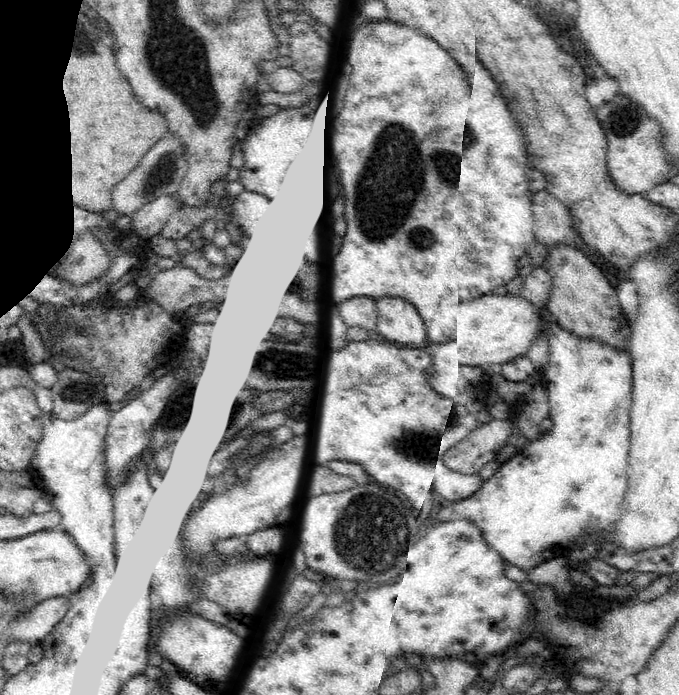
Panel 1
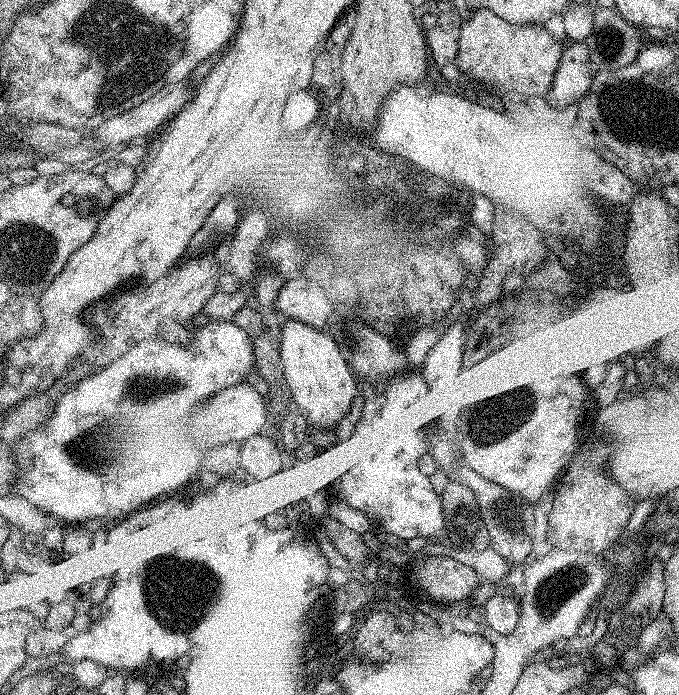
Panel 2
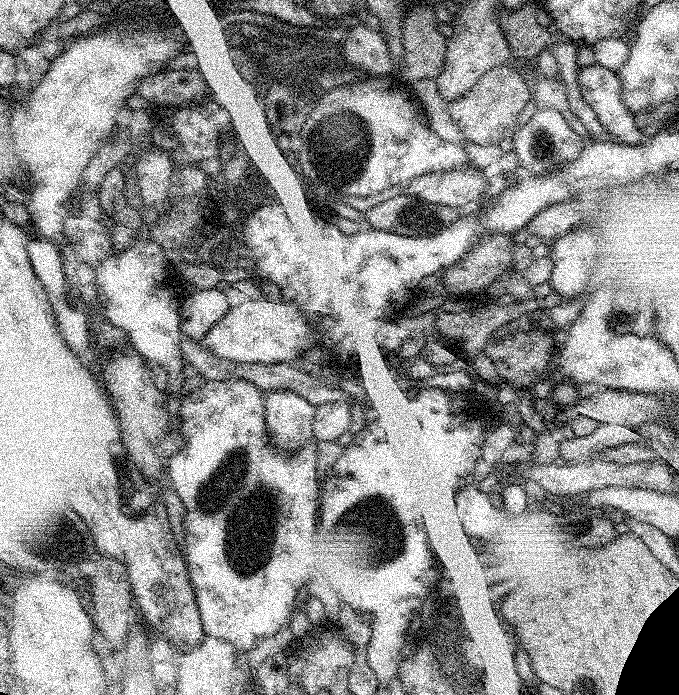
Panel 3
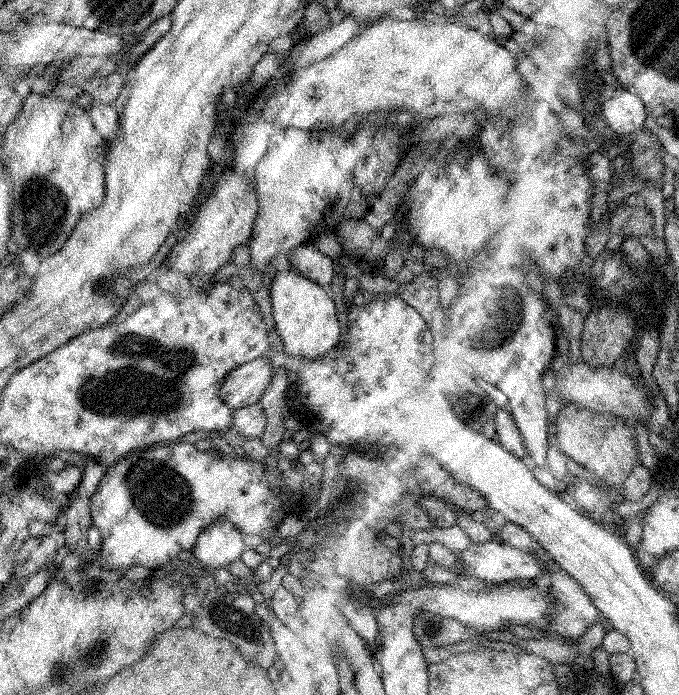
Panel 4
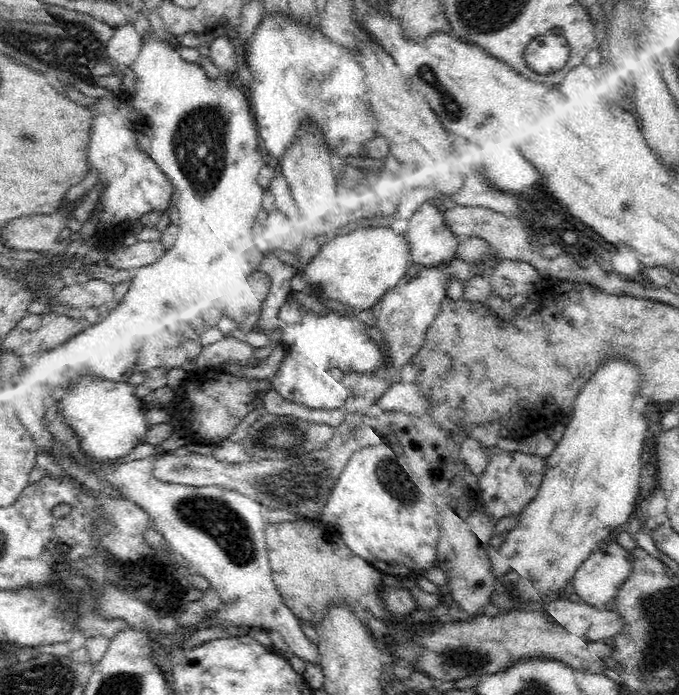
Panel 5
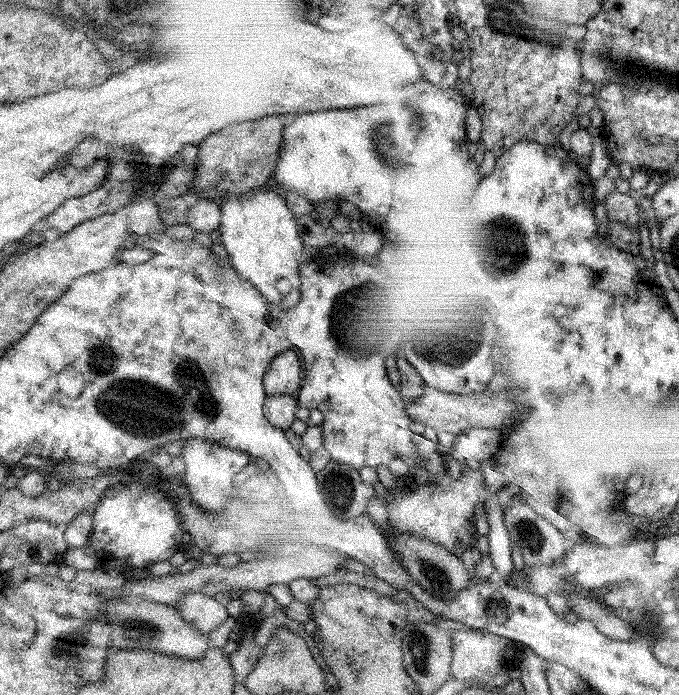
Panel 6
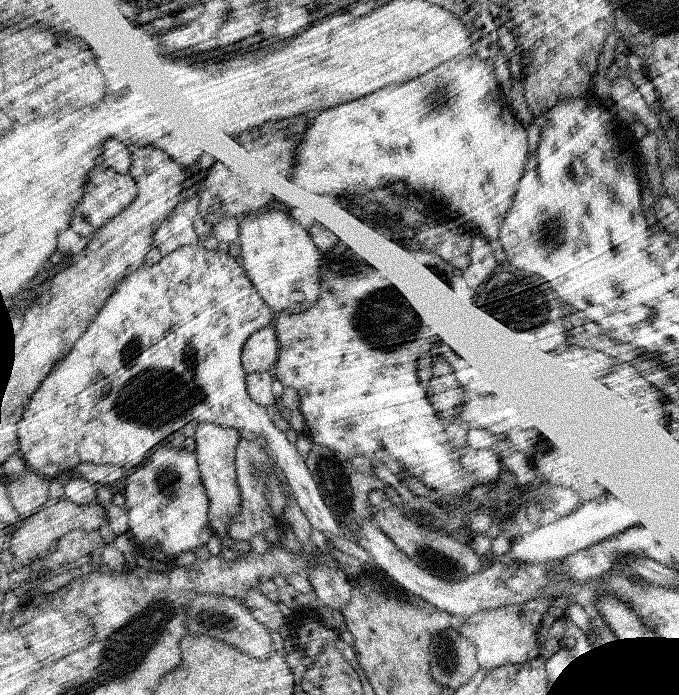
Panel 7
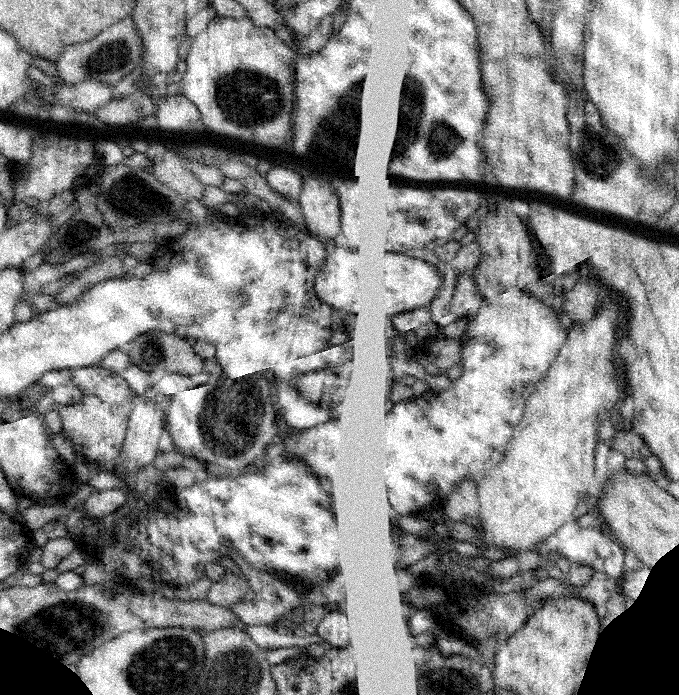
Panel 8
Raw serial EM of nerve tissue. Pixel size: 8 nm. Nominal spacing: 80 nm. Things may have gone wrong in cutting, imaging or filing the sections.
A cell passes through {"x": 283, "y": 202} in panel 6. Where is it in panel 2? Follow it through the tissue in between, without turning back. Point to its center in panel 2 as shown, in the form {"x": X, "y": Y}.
{"x": 321, "y": 378}

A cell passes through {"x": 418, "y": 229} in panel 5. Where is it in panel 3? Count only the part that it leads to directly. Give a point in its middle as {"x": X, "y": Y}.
{"x": 201, "y": 310}

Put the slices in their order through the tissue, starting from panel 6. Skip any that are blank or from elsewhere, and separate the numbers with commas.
6, 7, 1, 8, 4, 3, 2, 5

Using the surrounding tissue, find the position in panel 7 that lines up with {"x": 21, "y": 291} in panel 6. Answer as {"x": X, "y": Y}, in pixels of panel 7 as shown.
{"x": 66, "y": 299}

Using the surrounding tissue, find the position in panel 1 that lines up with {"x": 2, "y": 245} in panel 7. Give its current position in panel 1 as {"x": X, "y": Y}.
{"x": 632, "y": 28}

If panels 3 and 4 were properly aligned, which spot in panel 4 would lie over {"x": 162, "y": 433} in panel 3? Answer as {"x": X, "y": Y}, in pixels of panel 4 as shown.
{"x": 192, "y": 283}

